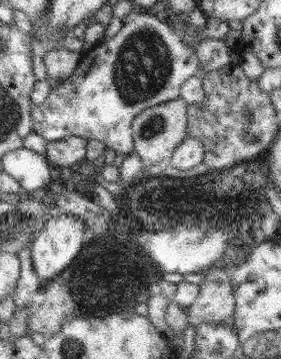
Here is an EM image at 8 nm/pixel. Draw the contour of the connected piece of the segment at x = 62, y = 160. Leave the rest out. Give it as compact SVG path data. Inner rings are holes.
M78 136L59 141L48 141L45 156L47 156L49 164L72 169L82 167L86 160L87 142L88 140Z

